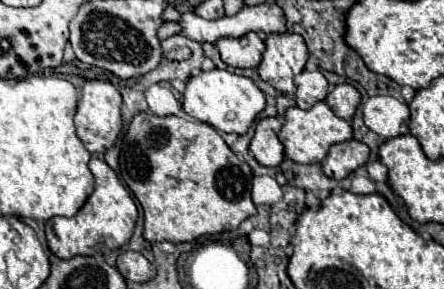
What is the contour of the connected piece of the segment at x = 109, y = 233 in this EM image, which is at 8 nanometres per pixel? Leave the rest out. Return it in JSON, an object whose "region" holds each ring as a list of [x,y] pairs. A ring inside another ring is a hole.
{"region":[[[96,157],[90,159],[90,171],[96,179],[96,189],[88,197],[84,207],[70,219],[52,217],[50,221],[46,221],[48,247],[60,259],[72,259],[74,255],[96,255],[106,249],[118,249],[128,243],[134,231],[138,209],[116,173],[106,165],[106,161]]]}

